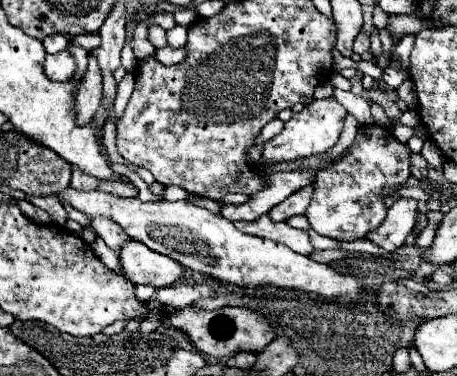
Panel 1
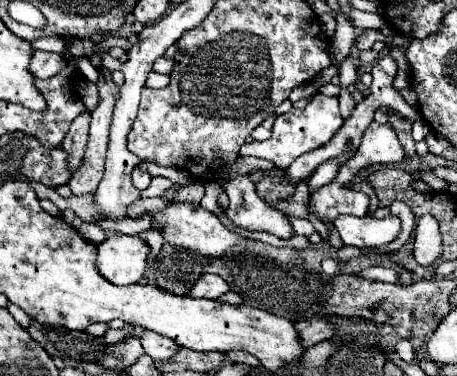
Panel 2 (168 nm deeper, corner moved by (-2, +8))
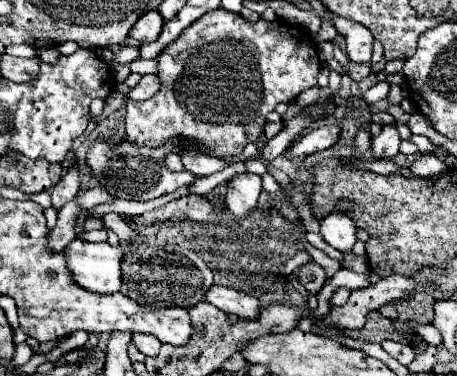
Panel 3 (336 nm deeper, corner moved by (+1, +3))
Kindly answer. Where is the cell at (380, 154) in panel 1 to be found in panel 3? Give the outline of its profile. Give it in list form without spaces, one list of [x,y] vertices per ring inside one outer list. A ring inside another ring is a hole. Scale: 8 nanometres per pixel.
[[[383,125],[381,135],[373,137],[373,155],[379,159],[387,159],[399,153],[401,135],[395,125]]]

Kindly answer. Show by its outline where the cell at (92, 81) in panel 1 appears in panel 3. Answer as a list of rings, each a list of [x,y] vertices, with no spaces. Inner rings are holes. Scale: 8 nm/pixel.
[[[73,165],[69,173],[51,189],[51,201],[53,201],[55,211],[59,211],[77,193],[79,193],[79,175],[77,175],[77,165]]]

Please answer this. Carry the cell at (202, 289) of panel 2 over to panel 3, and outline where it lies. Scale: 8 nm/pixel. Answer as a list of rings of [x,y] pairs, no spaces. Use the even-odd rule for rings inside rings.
[[[213,285],[207,291],[205,301],[223,309],[225,313],[233,313],[239,319],[251,319],[251,321],[255,321],[255,317],[259,317],[259,309],[263,309],[259,299],[255,299],[253,295],[229,287],[219,287],[219,285]]]

